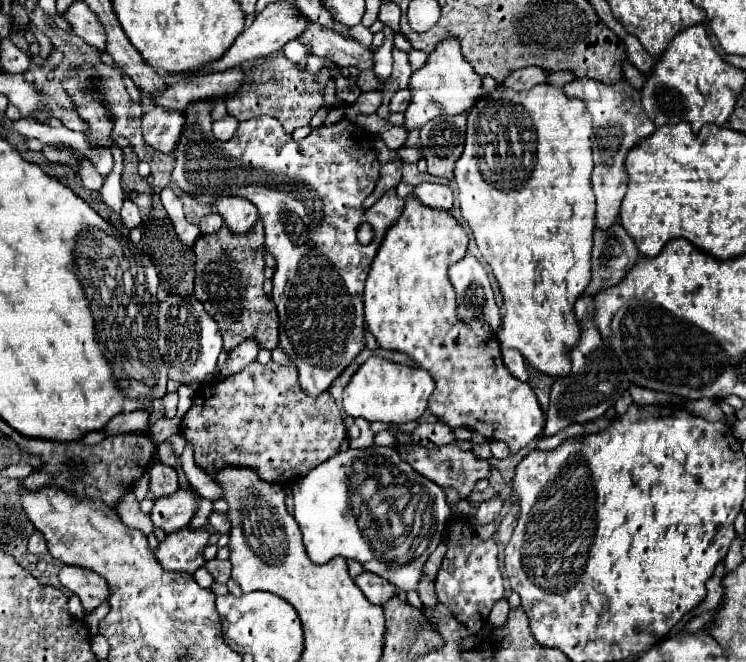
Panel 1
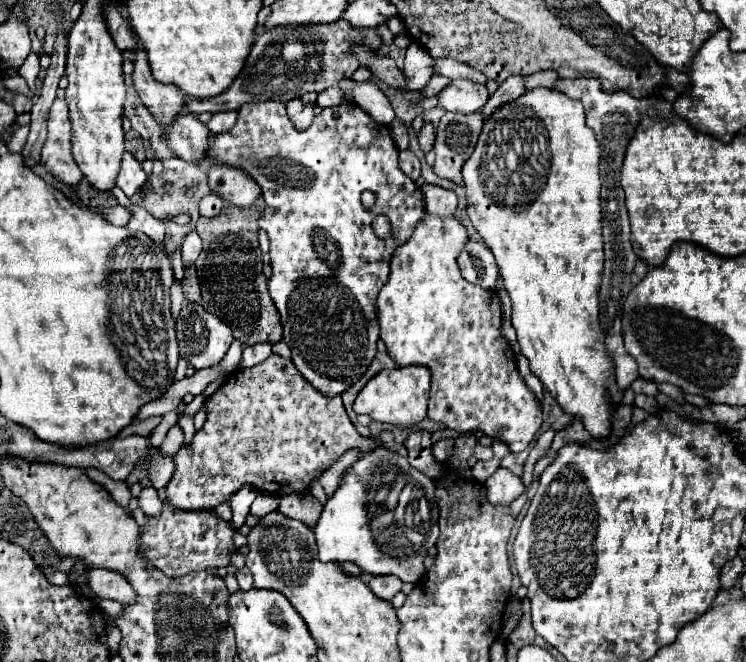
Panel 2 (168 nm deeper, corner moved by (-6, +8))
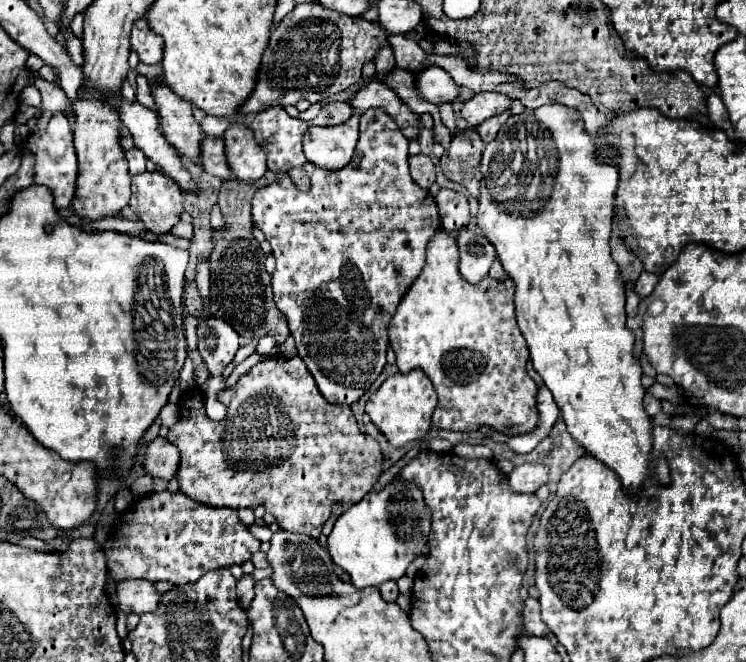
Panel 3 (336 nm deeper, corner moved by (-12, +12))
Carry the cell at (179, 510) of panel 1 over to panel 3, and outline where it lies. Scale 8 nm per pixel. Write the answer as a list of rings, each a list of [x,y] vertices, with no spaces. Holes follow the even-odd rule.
[[[298,356],[264,358],[250,368],[238,384],[222,390],[218,400],[228,412],[220,422],[214,422],[204,412],[200,388],[190,388],[180,402],[182,418],[168,432],[168,440],[180,450],[180,466],[176,474],[180,492],[200,504],[234,510],[256,508],[262,504],[286,530],[318,538],[324,522],[332,514],[332,504],[342,502],[344,508],[348,508],[348,504],[362,500],[382,474],[384,458],[380,444],[370,434],[358,430],[348,404],[332,404],[324,400],[312,374],[304,368],[304,362]]]

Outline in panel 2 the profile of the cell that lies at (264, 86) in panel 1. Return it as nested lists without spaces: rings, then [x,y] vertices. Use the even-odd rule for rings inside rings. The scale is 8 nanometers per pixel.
[[[290,100],[286,104],[288,108],[288,116],[294,122],[296,128],[306,128],[310,126],[312,118],[314,118],[314,104],[302,104],[302,100]]]

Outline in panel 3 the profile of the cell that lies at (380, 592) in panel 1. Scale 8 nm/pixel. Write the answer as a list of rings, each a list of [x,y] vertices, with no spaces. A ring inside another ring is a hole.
[[[386,580],[378,590],[380,590],[380,594],[382,594],[384,600],[396,602],[396,598],[398,598],[398,586],[396,586],[396,580]]]

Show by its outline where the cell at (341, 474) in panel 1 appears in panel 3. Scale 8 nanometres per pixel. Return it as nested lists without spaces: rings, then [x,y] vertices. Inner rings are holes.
[[[394,476],[382,490],[368,492],[360,502],[348,506],[336,520],[330,536],[328,536],[328,552],[334,560],[334,564],[342,566],[350,576],[352,584],[356,588],[366,586],[380,586],[384,580],[398,580],[406,574],[406,568],[410,562],[426,548],[426,536],[432,532],[432,512],[424,502],[422,490],[414,482],[406,482],[400,476]],[[408,532],[414,532],[416,536],[408,536]]]

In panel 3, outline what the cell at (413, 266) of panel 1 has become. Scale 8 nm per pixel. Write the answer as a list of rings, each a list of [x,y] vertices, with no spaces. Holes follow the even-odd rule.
[[[438,228],[430,238],[426,248],[426,264],[420,276],[412,282],[408,292],[402,296],[396,314],[390,320],[388,336],[390,346],[396,352],[396,364],[400,372],[422,368],[432,380],[438,406],[432,416],[436,428],[472,432],[482,424],[506,434],[530,434],[538,428],[538,410],[536,410],[536,382],[526,372],[528,346],[518,328],[514,316],[514,284],[512,280],[498,282],[492,278],[482,280],[480,284],[470,284],[458,270],[458,246],[456,236]]]

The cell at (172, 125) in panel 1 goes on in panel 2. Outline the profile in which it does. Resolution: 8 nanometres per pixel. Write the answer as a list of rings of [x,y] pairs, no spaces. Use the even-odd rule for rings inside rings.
[[[192,114],[178,116],[178,120],[174,120],[172,126],[164,128],[164,132],[170,150],[178,158],[190,164],[200,164],[206,158],[206,152],[210,148],[210,132]]]

